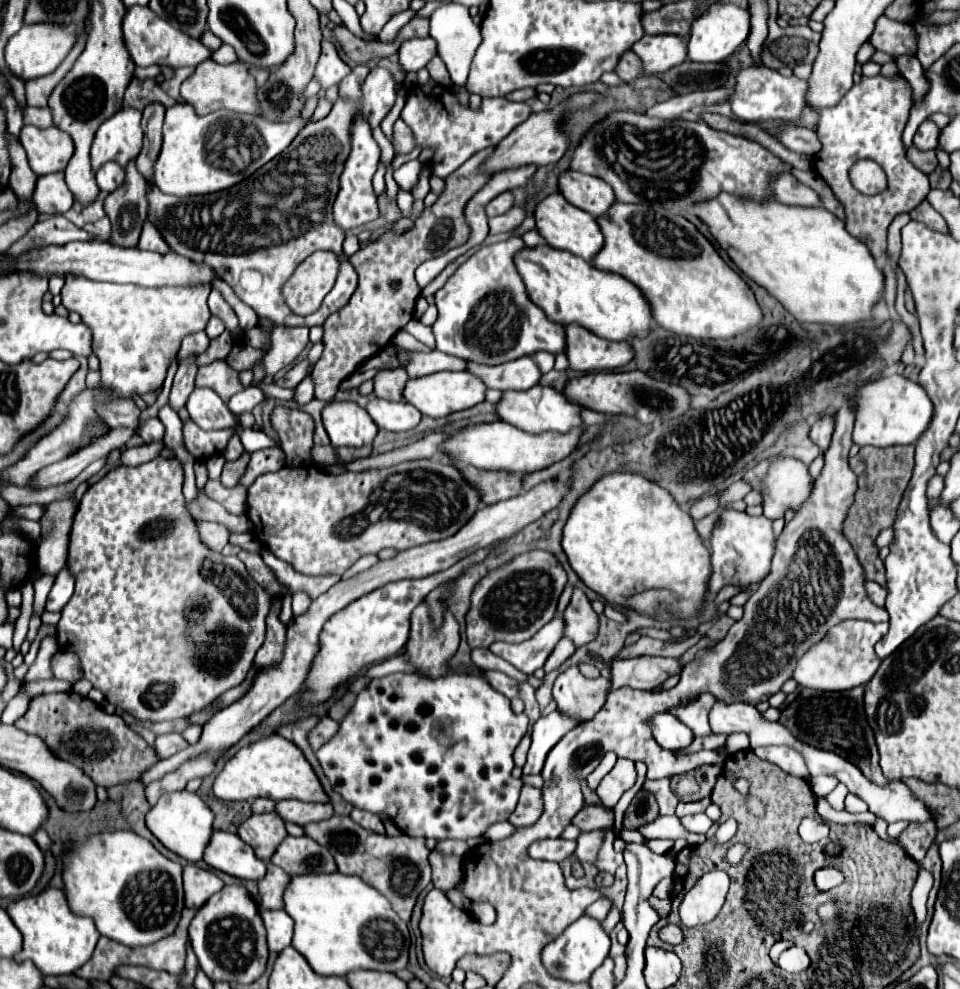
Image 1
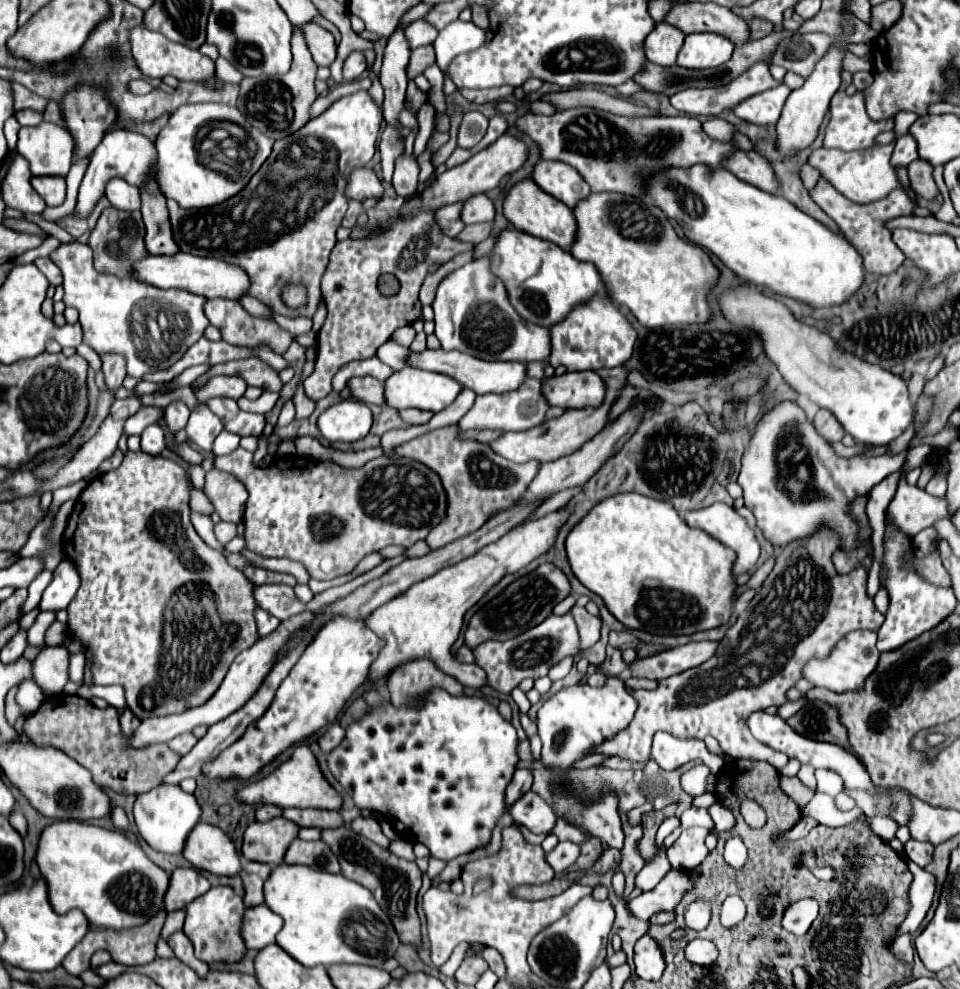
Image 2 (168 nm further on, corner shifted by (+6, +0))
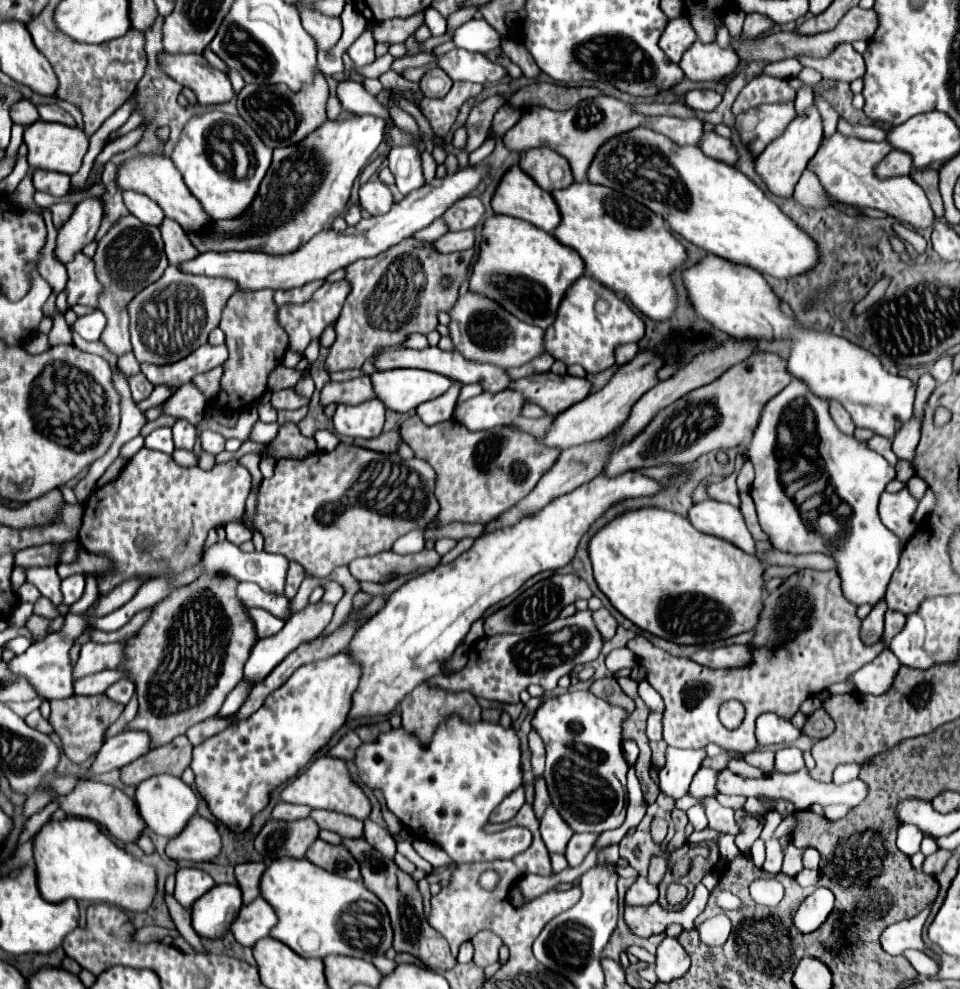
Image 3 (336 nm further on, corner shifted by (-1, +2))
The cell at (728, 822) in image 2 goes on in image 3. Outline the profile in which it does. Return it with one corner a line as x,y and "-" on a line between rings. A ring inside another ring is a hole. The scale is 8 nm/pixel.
738,809
736,825
740,827
740,833
736,835
736,845
740,851
748,851
752,847
752,843
760,837
760,831
764,827
764,817
756,817
744,809

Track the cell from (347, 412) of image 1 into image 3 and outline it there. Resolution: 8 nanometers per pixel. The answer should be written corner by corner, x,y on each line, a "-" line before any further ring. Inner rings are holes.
378,399
364,401
360,405
338,405
332,421
340,435
348,437
376,437
382,433
384,425
384,403

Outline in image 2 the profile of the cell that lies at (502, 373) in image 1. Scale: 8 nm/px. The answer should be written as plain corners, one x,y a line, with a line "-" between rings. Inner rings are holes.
425,349
421,353
409,351
407,365
449,375
449,377
457,379
463,387
473,389
477,395
481,395
481,393
507,393
507,391
519,389
527,377
523,363
517,363
517,361
483,361
483,359
465,355
461,351
445,351
445,349
437,349
437,351

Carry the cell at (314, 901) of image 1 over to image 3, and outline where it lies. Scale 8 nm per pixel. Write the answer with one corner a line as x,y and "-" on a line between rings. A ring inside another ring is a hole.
282,857
270,863
264,881
260,881
260,893
278,915
278,925
270,937
282,941
300,957
324,959
328,955
348,955
370,961
392,947
388,911
362,881
342,879
308,859

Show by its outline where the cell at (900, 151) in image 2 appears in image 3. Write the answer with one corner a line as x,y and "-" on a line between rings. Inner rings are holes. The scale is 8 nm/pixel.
894,149
892,153
888,153
884,157
884,161
880,161
880,165
876,167
876,173
880,173
880,177
892,177
892,175
910,175
912,171
912,157
900,149

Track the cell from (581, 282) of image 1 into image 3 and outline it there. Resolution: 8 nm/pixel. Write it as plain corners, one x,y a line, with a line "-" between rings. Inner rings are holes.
494,215
486,219
482,229
480,257
474,265
470,289
500,301
500,305
520,317
520,321
546,329
554,323
566,291
584,277
584,273
586,267
582,257
574,249
562,245
554,235
520,219

